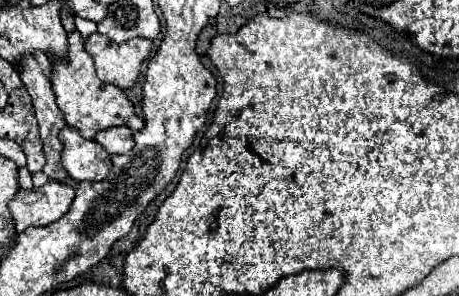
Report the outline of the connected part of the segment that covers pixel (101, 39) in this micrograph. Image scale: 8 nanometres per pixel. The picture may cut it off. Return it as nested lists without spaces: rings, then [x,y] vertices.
[[[93,33],[85,39],[85,51],[93,57],[97,77],[103,83],[129,89],[141,71],[141,63],[149,57],[153,41],[135,37],[125,43],[115,43],[105,35]]]

